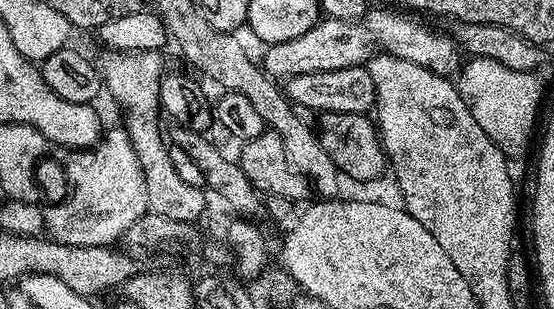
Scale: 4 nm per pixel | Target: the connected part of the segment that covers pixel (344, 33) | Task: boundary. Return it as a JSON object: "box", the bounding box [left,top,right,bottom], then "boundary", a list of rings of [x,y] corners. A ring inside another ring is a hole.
{"box":[262,16,380,81],"boundary":[[[368,16],[359,21],[337,21],[335,19],[321,19],[312,30],[304,35],[269,46],[262,60],[262,67],[274,79],[285,81],[296,75],[313,74],[317,71],[342,70],[367,64],[370,58],[380,51],[380,41],[372,37],[368,41]],[[360,37],[364,37],[364,49],[360,49]]]}

